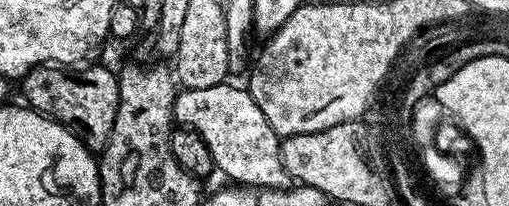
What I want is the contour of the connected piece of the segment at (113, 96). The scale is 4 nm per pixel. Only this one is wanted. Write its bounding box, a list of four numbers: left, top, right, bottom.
[20,64,118,152]

